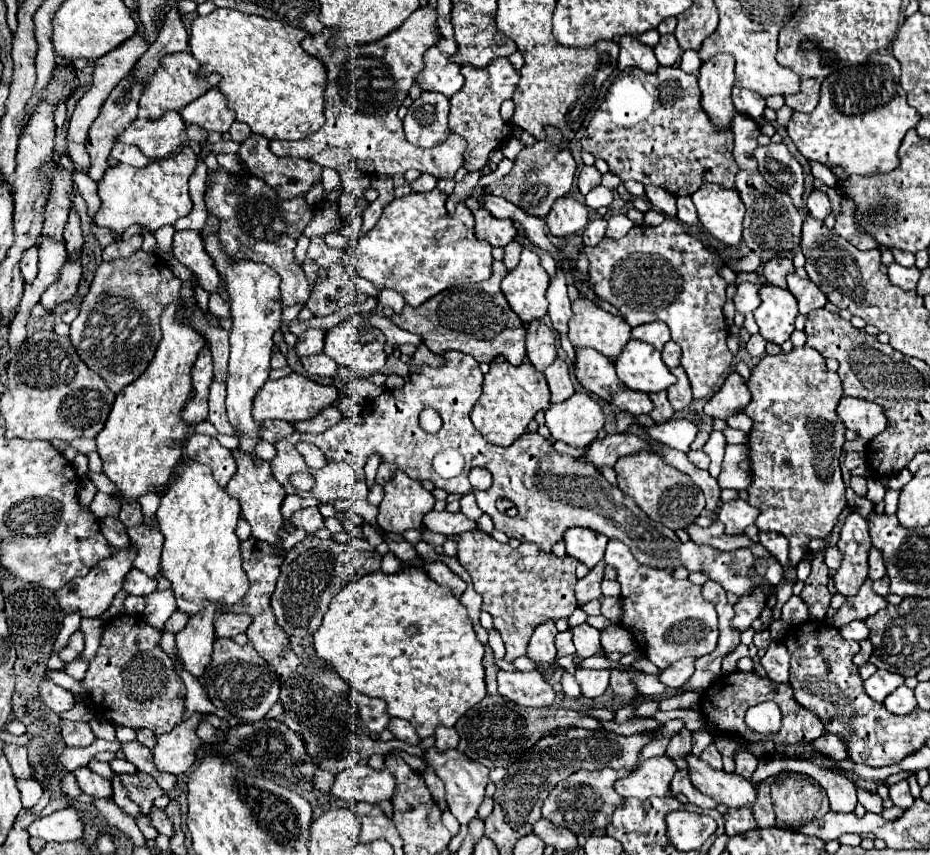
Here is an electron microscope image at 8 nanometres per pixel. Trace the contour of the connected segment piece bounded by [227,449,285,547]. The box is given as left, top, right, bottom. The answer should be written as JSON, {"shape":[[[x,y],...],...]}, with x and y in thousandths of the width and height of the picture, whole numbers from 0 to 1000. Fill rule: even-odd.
{"shape":[[[251,525],[248,527],[253,539],[255,539],[255,556],[248,560],[244,567],[244,577],[255,581],[259,588],[259,607],[263,607],[270,614],[270,626],[274,630],[287,633],[296,640],[298,635],[298,623],[302,619],[304,605],[302,605],[302,588],[306,584],[306,572],[298,567],[298,563],[291,556],[289,542],[283,537],[270,537],[270,532],[261,532],[259,527]]]}

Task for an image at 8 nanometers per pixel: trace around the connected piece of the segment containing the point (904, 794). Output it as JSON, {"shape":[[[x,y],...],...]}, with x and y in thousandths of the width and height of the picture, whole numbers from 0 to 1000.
{"shape":[[[967,913],[967,916],[956,918],[956,932],[958,932],[958,937],[960,937],[965,944],[969,944],[971,949],[982,942],[982,932],[980,932],[980,927],[977,927],[975,913]]]}

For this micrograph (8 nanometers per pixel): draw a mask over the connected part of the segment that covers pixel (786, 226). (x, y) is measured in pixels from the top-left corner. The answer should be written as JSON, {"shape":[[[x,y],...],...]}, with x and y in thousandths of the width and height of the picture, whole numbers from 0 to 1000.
{"shape":[[[788,135],[788,144],[786,144],[786,153],[790,158],[790,188],[795,191],[795,202],[790,207],[790,221],[795,223],[803,249],[801,249],[801,268],[799,268],[799,282],[801,287],[814,296],[820,305],[831,303],[844,294],[853,294],[859,282],[861,282],[861,263],[863,256],[861,251],[855,247],[853,237],[848,235],[848,228],[844,226],[835,226],[835,221],[827,219],[820,209],[820,205],[814,198],[814,186],[810,184],[810,177],[814,172],[814,158],[816,158],[816,146],[814,142],[810,142],[803,135]]]}

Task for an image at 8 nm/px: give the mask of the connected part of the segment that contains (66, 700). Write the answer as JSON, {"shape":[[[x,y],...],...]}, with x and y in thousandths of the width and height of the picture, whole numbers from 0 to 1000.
{"shape":[[[46,792],[46,796],[42,799],[42,811],[44,811],[44,818],[48,820],[48,825],[59,834],[74,832],[81,825],[78,811],[59,801],[53,792]]]}

